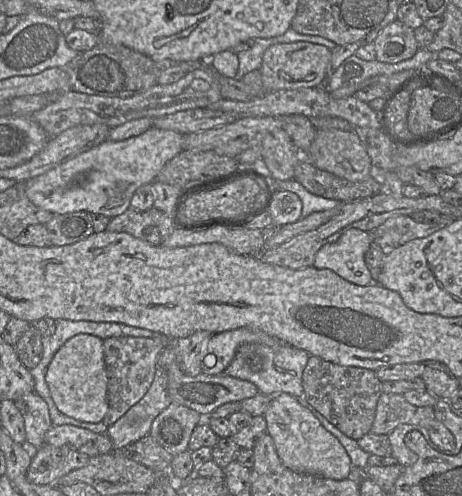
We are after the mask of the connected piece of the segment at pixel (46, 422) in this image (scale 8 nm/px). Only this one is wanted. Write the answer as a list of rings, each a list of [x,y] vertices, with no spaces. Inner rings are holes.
[[[35,391],[20,396],[14,403],[24,419],[27,444],[40,448],[46,432],[53,426],[47,403]]]

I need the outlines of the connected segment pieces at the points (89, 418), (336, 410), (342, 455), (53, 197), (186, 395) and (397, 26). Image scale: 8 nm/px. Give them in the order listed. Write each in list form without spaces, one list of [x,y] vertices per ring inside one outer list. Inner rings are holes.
[[[81,333],[68,339],[49,363],[45,380],[60,412],[68,417],[90,423],[103,420],[108,411],[108,379],[101,338]]]
[[[310,355],[302,373],[302,386],[304,392],[301,396],[346,436],[358,440],[370,432],[375,418],[377,402],[382,394],[382,382],[374,371],[359,367],[342,366],[318,356]]]
[[[288,393],[272,396],[263,417],[267,423],[266,432],[272,437],[276,452],[287,468],[334,480],[348,478],[352,463],[345,448],[296,397]]]
[[[152,126],[126,140],[105,140],[26,181],[26,196],[35,206],[54,215],[85,211],[113,218],[130,207],[132,196],[140,186],[153,183],[164,165],[183,150],[182,138],[180,133]]]
[[[175,341],[167,345],[157,358],[157,367],[163,368],[167,374],[168,393],[172,402],[189,407],[201,415],[210,415],[216,408],[227,402],[243,401],[259,393],[255,384],[225,374],[207,375],[201,373],[197,376],[185,374],[179,364],[175,351]]]
[[[397,19],[380,30],[373,44],[376,60],[390,64],[410,59],[420,49],[414,29]]]

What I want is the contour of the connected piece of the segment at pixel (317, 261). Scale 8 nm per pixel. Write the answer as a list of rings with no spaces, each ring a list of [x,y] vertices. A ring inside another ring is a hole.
[[[351,228],[337,241],[322,246],[316,253],[312,266],[332,270],[358,286],[370,285],[373,279],[365,263],[365,254],[371,242],[371,233]]]

